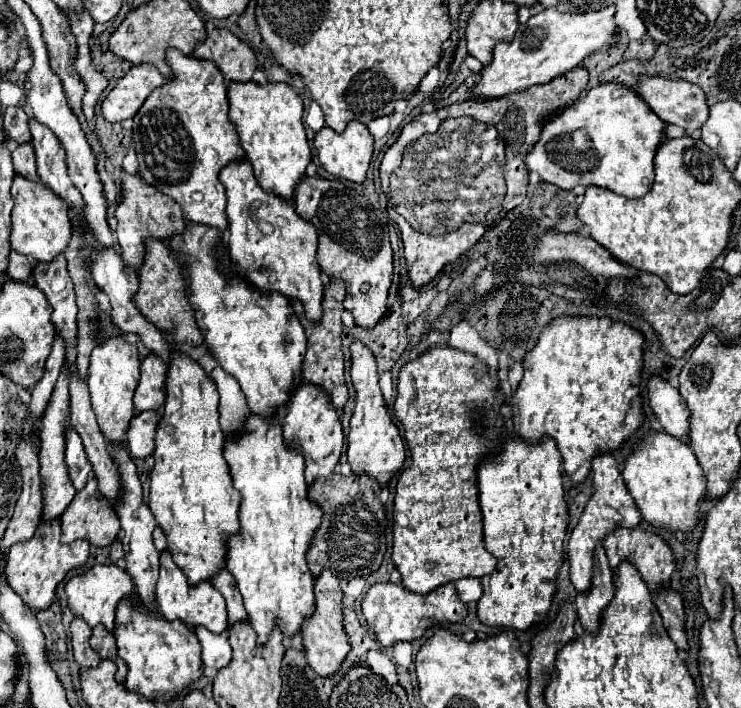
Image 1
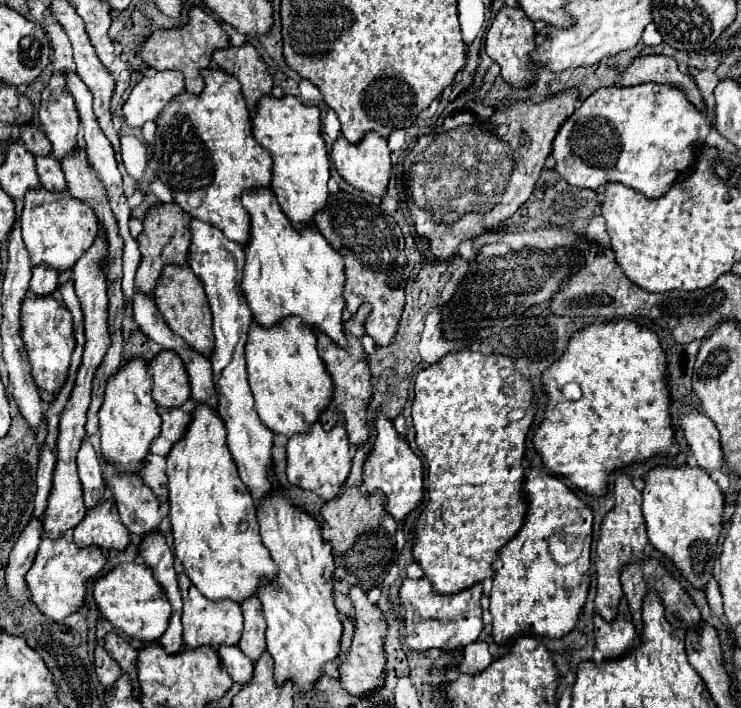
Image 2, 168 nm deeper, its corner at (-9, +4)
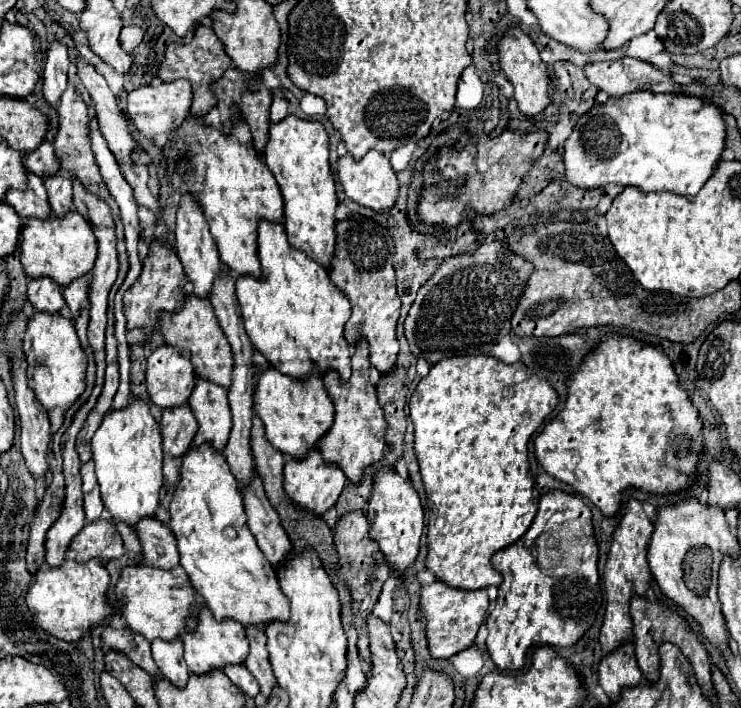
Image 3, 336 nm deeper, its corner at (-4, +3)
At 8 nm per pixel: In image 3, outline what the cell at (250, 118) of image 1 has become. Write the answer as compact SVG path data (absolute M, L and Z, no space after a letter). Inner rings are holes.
M286 115L282 121L270 123L268 143L262 155L284 197L284 225L290 245L328 269L334 251L334 209L338 201L334 177L328 165L328 135L322 123L306 121L294 115Z

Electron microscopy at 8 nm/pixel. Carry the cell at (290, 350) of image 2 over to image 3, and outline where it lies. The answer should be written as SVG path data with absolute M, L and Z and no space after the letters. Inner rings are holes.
M268 365L266 371L258 375L254 391L254 411L262 419L270 443L278 451L292 457L302 457L308 449L316 447L318 439L328 431L334 419L334 403L330 403L330 395L326 395L322 373L318 371L318 367L312 367L312 375L294 379Z

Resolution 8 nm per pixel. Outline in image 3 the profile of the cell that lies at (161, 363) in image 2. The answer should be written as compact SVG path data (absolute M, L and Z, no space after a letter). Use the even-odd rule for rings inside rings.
M162 345L148 357L146 369L148 395L150 401L160 409L186 405L194 389L194 381L196 373L192 369L188 351L184 351L182 357L178 349Z

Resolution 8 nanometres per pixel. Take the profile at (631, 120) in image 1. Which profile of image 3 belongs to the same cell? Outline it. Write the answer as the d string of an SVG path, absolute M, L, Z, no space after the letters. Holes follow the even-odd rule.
M642 89L616 99L610 97L606 103L594 105L588 113L584 113L564 143L564 167L566 179L582 189L620 183L624 187L638 187L642 193L670 191L678 195L696 195L712 175L722 149L724 121L718 107L690 95L652 93Z

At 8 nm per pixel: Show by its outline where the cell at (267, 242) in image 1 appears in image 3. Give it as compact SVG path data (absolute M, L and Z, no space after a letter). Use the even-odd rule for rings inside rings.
M266 219L258 221L258 259L262 269L260 277L240 275L236 279L236 297L252 345L268 359L268 363L286 375L304 377L310 373L310 365L316 363L322 373L326 373L326 369L336 369L346 381L350 377L352 351L344 339L344 323L350 319L350 303L346 295L334 287L324 267L320 267L316 261L310 261L304 251L290 247L282 223L270 223Z

